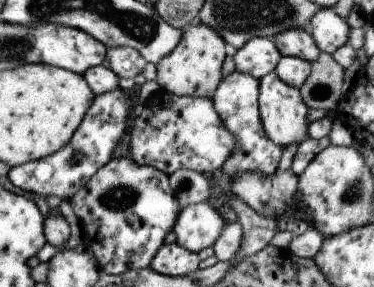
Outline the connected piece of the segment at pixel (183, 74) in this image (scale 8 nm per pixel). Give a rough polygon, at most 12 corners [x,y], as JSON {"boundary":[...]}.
{"boundary":[[204,23],[181,32],[156,64],[160,91],[213,97],[222,37]]}

